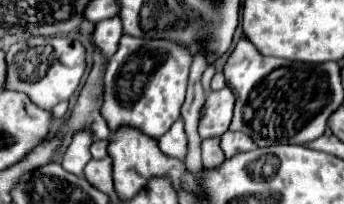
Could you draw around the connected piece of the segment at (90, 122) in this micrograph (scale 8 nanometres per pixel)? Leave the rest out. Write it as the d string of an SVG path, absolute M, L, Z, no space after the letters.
M98 50L94 52L94 66L92 72L86 80L86 86L82 88L82 94L74 106L72 118L66 126L66 130L80 130L80 128L90 128L94 130L98 140L108 140L110 130L106 126L106 120L100 116L100 106L102 106L102 76L104 76L104 60L100 58Z

